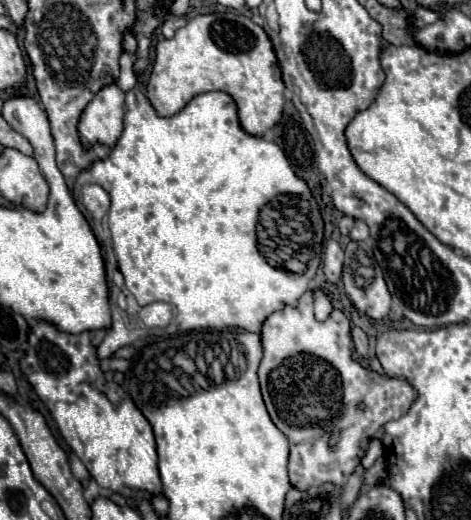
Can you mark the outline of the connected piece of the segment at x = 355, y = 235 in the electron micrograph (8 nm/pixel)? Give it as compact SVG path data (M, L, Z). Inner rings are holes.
M362 219L354 221L354 227L350 231L350 239L352 241L364 241L364 239L368 239L368 227L366 227L366 223Z

